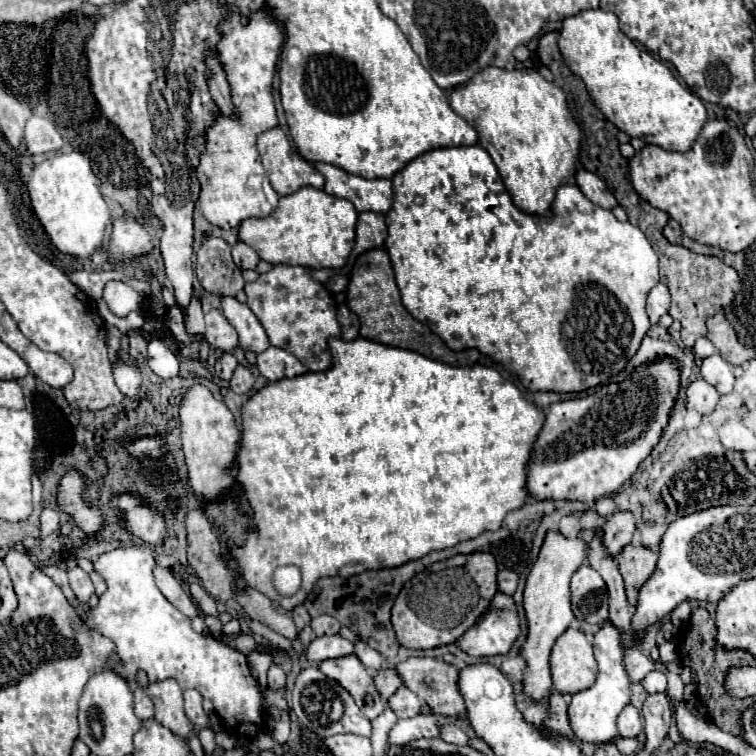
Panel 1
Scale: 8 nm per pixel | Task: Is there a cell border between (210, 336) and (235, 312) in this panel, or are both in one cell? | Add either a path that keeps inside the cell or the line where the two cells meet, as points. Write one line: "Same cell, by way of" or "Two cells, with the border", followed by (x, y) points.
Two cells, with the border (221, 311), (230, 322), (230, 325), (238, 332), (239, 346)

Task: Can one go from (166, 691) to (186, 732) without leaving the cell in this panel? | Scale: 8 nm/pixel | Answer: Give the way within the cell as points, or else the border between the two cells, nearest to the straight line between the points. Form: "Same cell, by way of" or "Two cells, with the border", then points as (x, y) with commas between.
Same cell, by way of (178, 712)

